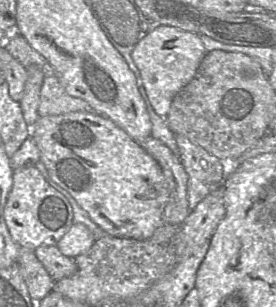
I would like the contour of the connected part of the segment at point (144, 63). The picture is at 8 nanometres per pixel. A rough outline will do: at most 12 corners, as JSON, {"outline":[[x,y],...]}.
{"outline":[[154,26],[132,59],[166,118],[207,51],[199,35]]}

